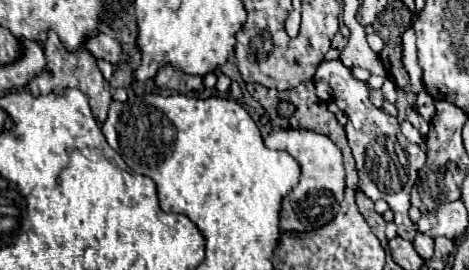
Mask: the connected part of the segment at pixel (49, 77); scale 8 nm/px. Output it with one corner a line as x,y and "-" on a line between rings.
48,33
48,39
44,43
44,53
46,53
46,67
42,71
40,77
36,77
34,81
30,81
28,89
34,97
38,95
48,95
48,93
60,93
64,89
70,89
70,87
76,87
80,89
82,93
88,95
90,99
90,107
94,111
94,117
98,121
104,121
106,115
108,115
108,107
110,107
110,101
112,101
112,93
110,93
110,85
104,81
98,65
96,65
96,59
92,57
92,53
88,49
78,49
78,53
70,53
58,39
56,33

